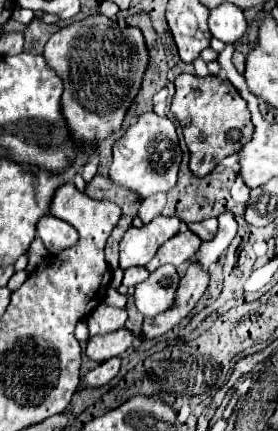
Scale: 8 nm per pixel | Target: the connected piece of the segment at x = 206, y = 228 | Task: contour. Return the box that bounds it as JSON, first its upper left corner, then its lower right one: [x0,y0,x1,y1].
[187,218,217,242]

